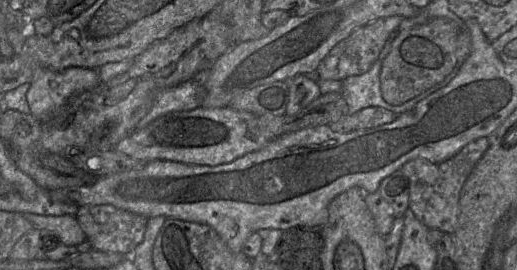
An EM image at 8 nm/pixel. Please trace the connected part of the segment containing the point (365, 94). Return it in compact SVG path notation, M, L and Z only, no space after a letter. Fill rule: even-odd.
M378 58L366 73L349 76L344 80L341 80L341 92L346 100L346 115L352 116L367 107L382 107L396 115L402 114L412 109L420 101L445 88L459 71L452 71L442 82L423 91L411 100L401 105L391 105L382 97L380 88L381 66L382 60L379 60Z

